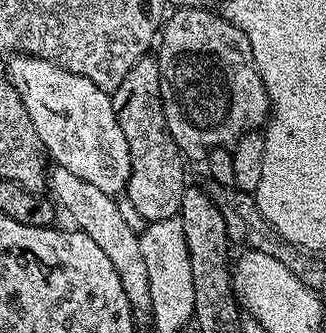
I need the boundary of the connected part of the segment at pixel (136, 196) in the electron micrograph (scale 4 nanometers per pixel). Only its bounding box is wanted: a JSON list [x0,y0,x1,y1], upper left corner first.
[111,57,186,223]

